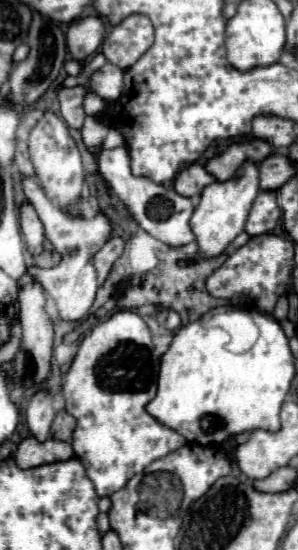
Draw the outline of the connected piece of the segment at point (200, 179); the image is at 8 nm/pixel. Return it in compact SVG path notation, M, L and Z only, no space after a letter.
M192 163L188 167L184 167L176 179L174 179L174 189L184 195L184 197L194 197L194 195L200 195L202 189L210 183L214 183L216 179L198 163Z

